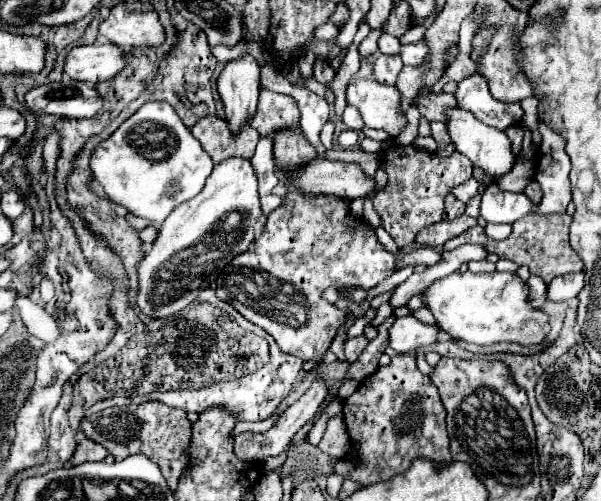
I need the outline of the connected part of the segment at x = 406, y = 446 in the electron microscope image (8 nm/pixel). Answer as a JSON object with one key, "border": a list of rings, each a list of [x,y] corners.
{"border":[[[396,355],[390,365],[378,367],[376,373],[366,377],[360,387],[344,399],[344,423],[352,443],[352,455],[342,457],[334,465],[334,473],[344,479],[354,479],[360,485],[374,485],[388,481],[390,477],[404,473],[414,457],[430,457],[434,461],[450,461],[448,433],[446,433],[446,409],[440,401],[438,389],[432,385],[430,377],[422,375],[416,367],[414,355]]]}

